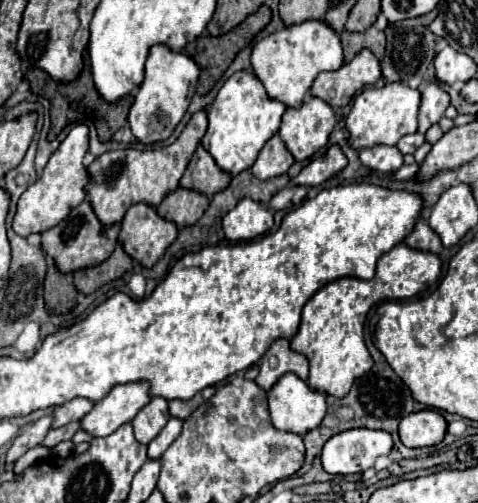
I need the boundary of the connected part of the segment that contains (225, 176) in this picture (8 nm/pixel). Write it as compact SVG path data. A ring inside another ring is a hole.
M200 144L180 180L180 186L198 190L210 196L224 190L230 184L230 180L232 176L226 170L222 170L216 164L216 160L210 156L210 152Z

